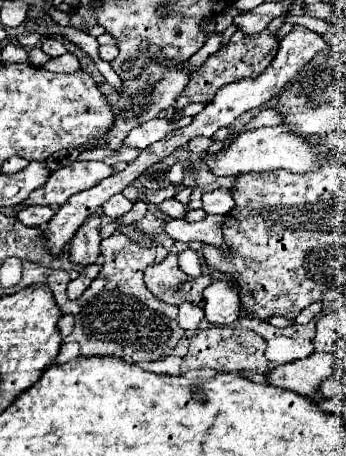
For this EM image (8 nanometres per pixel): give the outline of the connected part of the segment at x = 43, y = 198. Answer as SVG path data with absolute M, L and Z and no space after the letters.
M74 161L58 171L54 171L46 183L38 189L34 189L20 205L18 209L24 209L28 205L64 205L74 193L86 191L94 185L98 185L102 179L112 175L112 167L98 161Z

